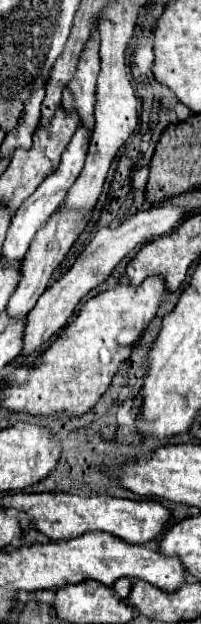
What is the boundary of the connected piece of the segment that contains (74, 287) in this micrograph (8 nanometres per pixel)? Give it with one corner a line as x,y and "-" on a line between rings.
163,204
159,208
151,208
147,212
137,212
133,216
129,216
125,222
121,222
115,228
99,228
97,234
93,236
93,240
85,246
85,250
79,254
79,258
75,260
75,264
69,268
67,274
63,274
55,284
51,284
41,298
37,300
35,308
27,314
27,328
25,328
25,340
23,340
23,354
31,354
35,350
41,350
71,318
75,306
79,304
79,300
93,290
95,286
103,284
109,274
113,272
113,268
129,256
131,250
135,250
137,246
145,244
145,240
153,240
157,236
165,236
167,232
171,232
177,222
183,218
185,210
181,206
173,206
173,204

